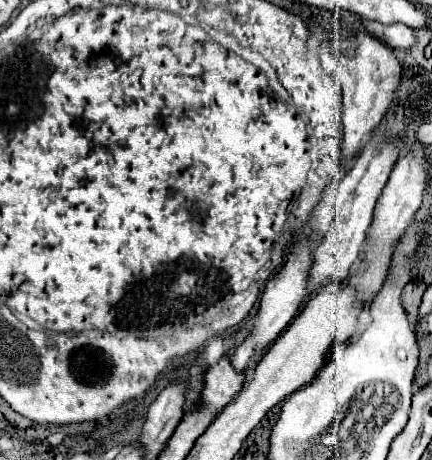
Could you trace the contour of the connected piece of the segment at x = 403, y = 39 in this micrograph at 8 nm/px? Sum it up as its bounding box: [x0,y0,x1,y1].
[364,21,416,49]

